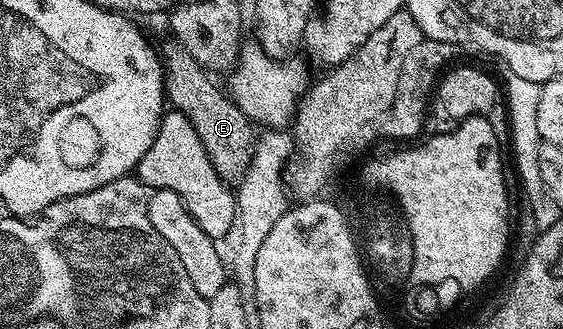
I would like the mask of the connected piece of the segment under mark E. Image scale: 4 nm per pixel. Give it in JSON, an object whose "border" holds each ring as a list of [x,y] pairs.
{"border":[[[167,39],[160,45],[160,56],[164,62],[164,97],[170,101],[175,110],[183,113],[196,127],[196,135],[200,135],[200,143],[204,143],[204,151],[208,151],[208,159],[212,159],[212,167],[227,181],[241,182],[250,166],[254,154],[256,140],[255,126],[248,115],[240,111],[240,107],[230,98],[225,88],[218,89],[213,76],[188,55],[188,51],[173,39]]]}

